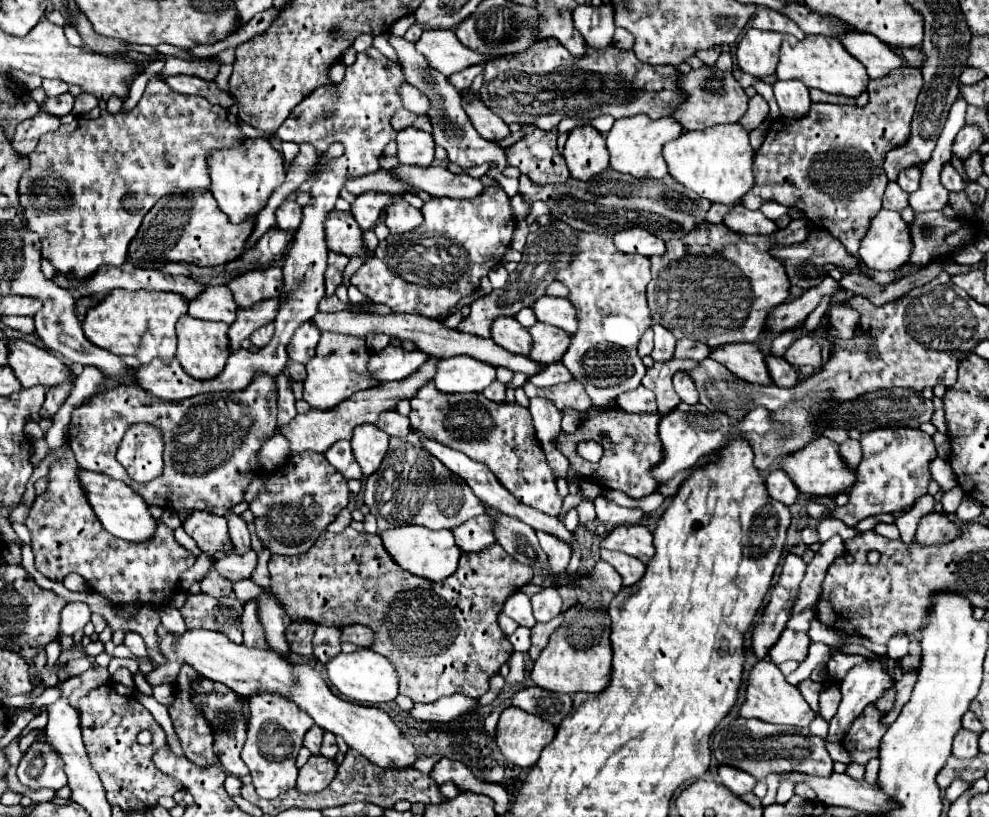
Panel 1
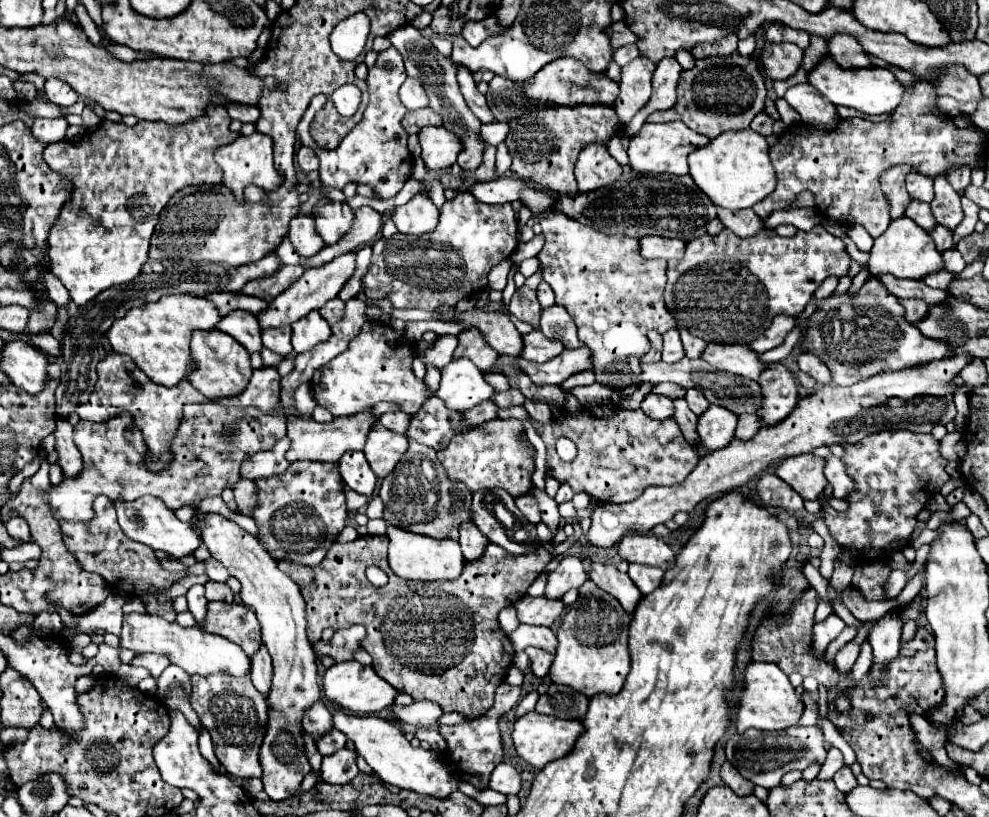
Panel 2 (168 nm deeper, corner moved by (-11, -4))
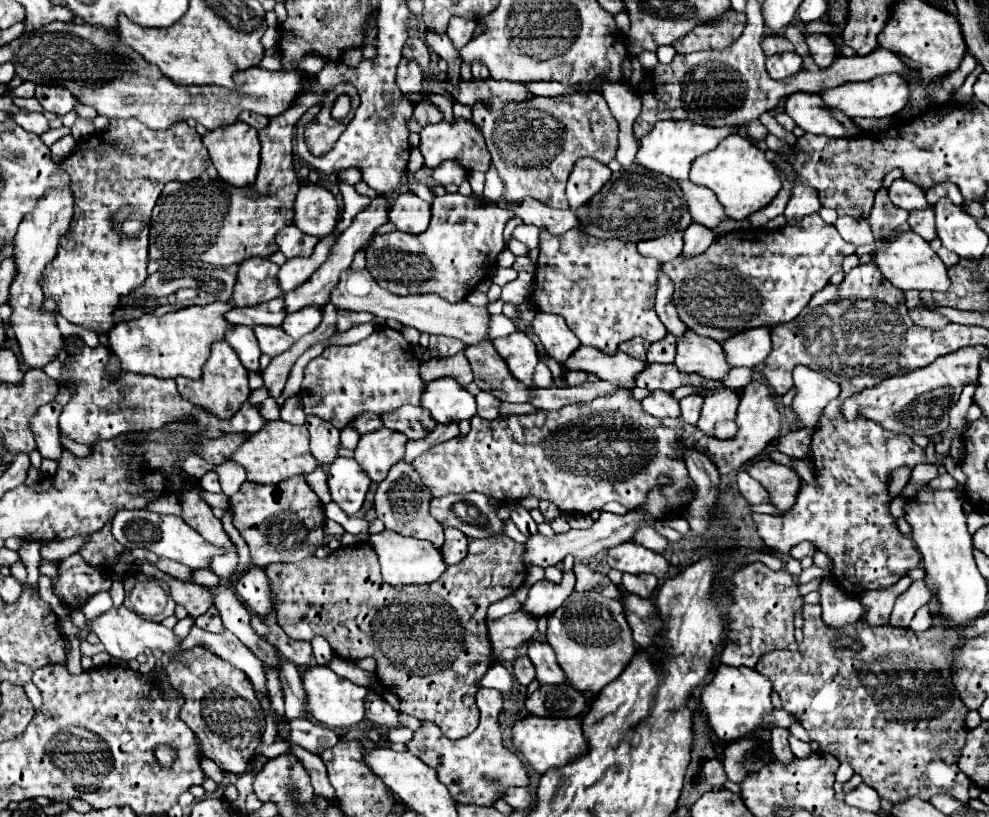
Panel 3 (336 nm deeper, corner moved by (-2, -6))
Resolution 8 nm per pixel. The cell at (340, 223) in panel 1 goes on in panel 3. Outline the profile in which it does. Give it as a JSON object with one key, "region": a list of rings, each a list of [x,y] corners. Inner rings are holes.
{"region":[[[302,185],[294,201],[294,225],[316,237],[326,237],[338,223],[338,203],[322,185]]]}

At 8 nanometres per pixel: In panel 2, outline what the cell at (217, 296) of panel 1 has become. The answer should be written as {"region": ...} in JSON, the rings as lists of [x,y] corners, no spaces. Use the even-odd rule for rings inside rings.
{"region":[[[233,311],[227,313],[225,317],[221,317],[221,321],[217,323],[217,329],[235,337],[249,353],[253,351],[261,351],[261,329],[257,325],[257,317],[249,311]]]}

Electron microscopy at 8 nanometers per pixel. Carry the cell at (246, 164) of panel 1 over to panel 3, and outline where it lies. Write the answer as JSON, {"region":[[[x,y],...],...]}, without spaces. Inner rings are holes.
{"region":[[[238,121],[226,127],[218,127],[214,131],[208,131],[202,137],[210,159],[218,171],[218,175],[234,185],[234,187],[246,187],[252,185],[252,181],[256,181],[256,171],[258,171],[258,163],[260,163],[260,141],[258,141],[258,131],[254,127],[248,127],[246,123]]]}

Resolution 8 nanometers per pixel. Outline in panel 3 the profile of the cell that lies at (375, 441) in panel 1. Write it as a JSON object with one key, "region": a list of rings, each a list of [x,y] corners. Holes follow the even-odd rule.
{"region":[[[382,427],[368,435],[362,435],[354,455],[366,475],[374,483],[380,483],[386,479],[390,467],[404,459],[406,441],[406,435]]]}

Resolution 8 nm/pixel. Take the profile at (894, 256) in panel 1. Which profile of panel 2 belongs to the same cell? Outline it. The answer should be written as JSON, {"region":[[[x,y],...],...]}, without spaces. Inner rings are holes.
{"region":[[[899,217],[891,221],[889,229],[875,239],[875,245],[869,255],[871,257],[867,267],[871,273],[891,273],[899,279],[923,279],[925,275],[943,269],[943,259],[941,253],[935,249],[933,239],[909,217]]]}

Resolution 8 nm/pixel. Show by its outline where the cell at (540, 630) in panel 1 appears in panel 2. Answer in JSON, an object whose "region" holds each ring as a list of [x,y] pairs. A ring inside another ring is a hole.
{"region":[[[527,647],[525,653],[531,659],[531,671],[537,677],[545,677],[549,673],[549,665],[553,661],[553,653],[549,653],[545,649],[539,649],[539,647]]]}

